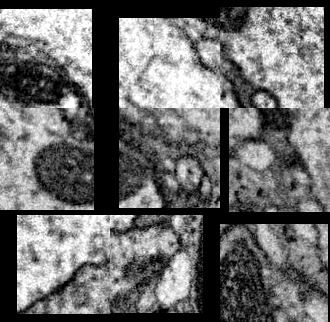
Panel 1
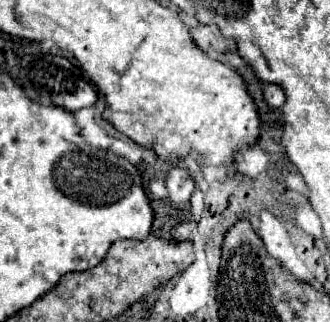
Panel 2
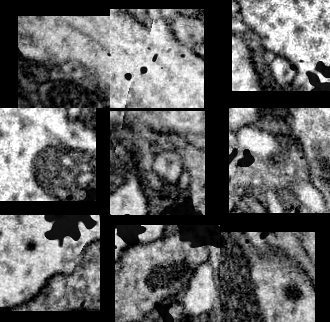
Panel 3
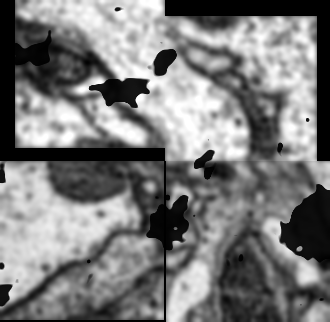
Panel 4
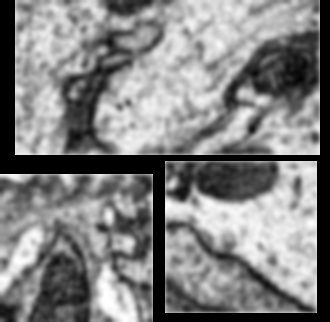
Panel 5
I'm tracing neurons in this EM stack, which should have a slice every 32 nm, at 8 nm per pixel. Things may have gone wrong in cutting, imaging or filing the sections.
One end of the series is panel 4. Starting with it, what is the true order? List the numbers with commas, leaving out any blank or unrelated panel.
4, 5, 2, 1, 3

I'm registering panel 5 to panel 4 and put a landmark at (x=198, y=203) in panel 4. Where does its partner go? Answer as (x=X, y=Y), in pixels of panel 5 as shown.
(x=108, y=213)

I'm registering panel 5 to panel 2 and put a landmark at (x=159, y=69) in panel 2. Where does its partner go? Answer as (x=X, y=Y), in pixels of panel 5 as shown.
(x=171, y=65)

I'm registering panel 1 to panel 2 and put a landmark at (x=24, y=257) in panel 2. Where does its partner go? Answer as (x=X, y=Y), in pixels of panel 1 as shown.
(x=40, y=248)

